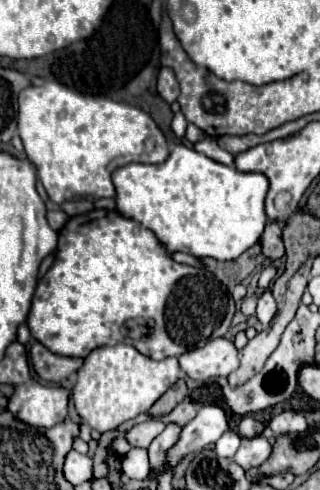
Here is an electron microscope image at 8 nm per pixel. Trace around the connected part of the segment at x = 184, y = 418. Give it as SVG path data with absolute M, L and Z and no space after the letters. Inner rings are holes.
M184 399L182 403L178 403L174 409L172 409L172 413L168 413L168 415L164 415L164 417L158 417L158 419L162 419L164 423L176 423L176 425L180 425L180 427L184 427L188 421L192 421L194 417L196 417L196 413L198 413L198 407L190 401L190 399Z

